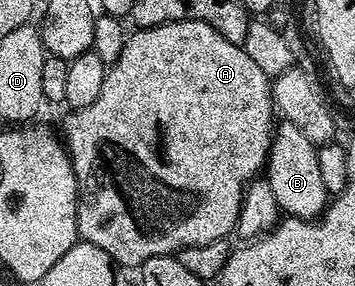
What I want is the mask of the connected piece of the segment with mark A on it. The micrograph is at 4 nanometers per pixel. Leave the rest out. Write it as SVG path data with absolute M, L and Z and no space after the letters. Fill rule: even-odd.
M183 20L166 22L162 26L135 29L127 37L124 48L115 62L109 63L100 96L79 110L71 109L66 118L64 145L70 152L70 163L78 185L78 237L81 241L104 248L119 267L141 267L149 258L177 255L179 250L200 244L212 244L212 240L229 239L241 212L242 197L246 186L263 173L270 151L270 139L274 137L276 111L270 91L272 79L249 58L241 46L224 40L216 28L207 22Z

